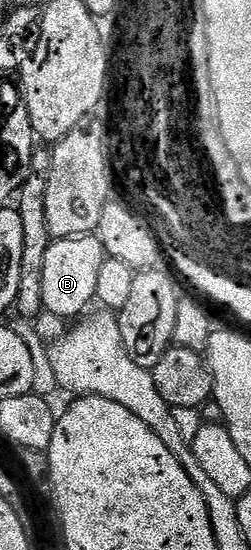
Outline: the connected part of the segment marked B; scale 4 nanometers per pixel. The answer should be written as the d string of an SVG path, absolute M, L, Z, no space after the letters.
M98 235L74 236L64 240L52 239L49 250L45 254L44 309L62 318L82 317L95 300L97 278L101 275L104 259L103 244Z

